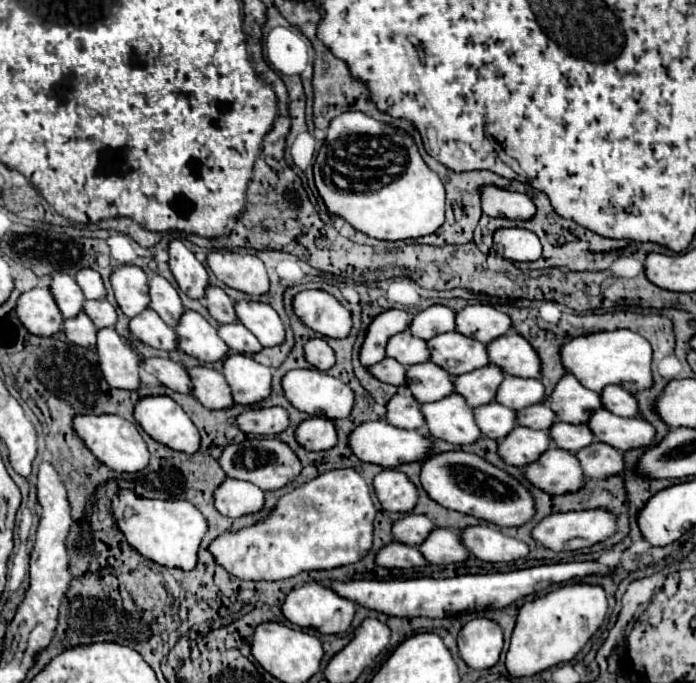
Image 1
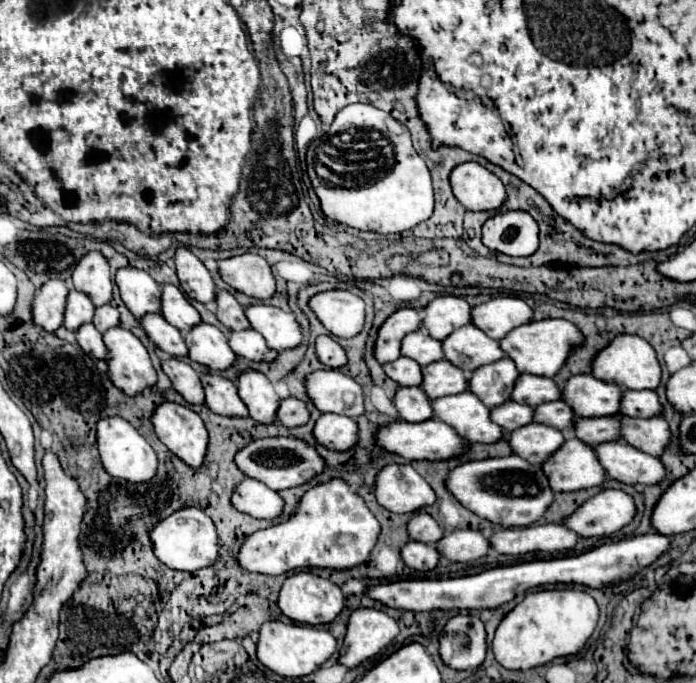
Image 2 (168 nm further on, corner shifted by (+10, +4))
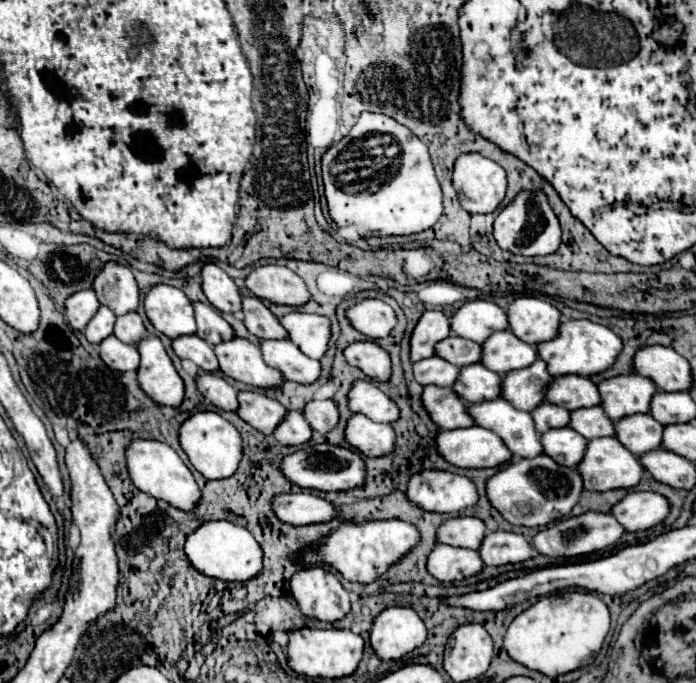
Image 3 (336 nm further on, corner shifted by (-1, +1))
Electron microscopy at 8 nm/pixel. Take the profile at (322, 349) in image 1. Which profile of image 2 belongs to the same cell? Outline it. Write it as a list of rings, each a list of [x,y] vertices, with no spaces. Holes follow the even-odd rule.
[[[319,335],[317,337],[315,353],[317,353],[317,359],[331,369],[339,369],[347,361],[347,355],[345,355],[343,347],[337,341],[333,341],[329,335]]]

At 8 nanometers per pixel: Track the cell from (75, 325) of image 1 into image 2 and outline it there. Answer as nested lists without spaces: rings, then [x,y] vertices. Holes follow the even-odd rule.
[[[91,323],[89,325],[81,325],[81,329],[75,331],[75,337],[77,337],[77,343],[81,345],[81,349],[87,355],[93,355],[97,359],[105,359],[107,357],[107,349],[103,345],[101,333]]]

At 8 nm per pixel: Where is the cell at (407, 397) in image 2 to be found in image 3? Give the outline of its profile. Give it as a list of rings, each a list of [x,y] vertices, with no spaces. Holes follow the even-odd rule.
[[[434,384],[424,386],[422,394],[424,408],[432,416],[432,420],[442,430],[454,430],[454,428],[470,428],[474,426],[474,418],[466,412],[468,404],[462,400],[452,388],[440,388]]]

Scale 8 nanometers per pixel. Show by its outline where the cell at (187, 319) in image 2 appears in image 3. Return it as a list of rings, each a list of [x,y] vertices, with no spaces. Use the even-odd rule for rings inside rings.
[[[194,302],[194,312],[196,312],[196,324],[198,324],[198,336],[206,340],[208,344],[220,344],[224,340],[232,340],[234,328],[212,308],[210,304]]]

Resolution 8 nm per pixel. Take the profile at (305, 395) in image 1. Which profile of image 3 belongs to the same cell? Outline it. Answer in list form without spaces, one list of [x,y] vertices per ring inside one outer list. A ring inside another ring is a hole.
[[[354,382],[350,394],[350,408],[352,412],[366,414],[374,422],[396,422],[400,418],[398,404],[386,396],[378,386],[372,382]]]

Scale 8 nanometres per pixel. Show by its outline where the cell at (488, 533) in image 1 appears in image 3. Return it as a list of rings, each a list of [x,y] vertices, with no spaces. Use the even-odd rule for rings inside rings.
[[[584,512],[580,516],[572,516],[566,518],[542,532],[538,532],[532,538],[532,546],[552,558],[576,558],[582,554],[590,554],[590,552],[598,552],[608,548],[610,544],[614,544],[626,530],[622,528],[622,524],[610,514],[610,512]]]

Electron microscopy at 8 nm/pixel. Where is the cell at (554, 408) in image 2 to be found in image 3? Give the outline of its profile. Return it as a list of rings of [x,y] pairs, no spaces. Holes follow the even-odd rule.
[[[592,406],[592,408],[580,408],[572,412],[570,428],[580,432],[584,438],[594,440],[600,436],[614,436],[614,422],[606,416],[602,406]]]

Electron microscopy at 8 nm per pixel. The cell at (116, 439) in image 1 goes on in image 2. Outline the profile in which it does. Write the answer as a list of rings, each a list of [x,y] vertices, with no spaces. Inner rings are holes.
[[[115,415],[115,417],[105,417],[97,421],[97,447],[99,447],[101,463],[109,475],[127,479],[131,483],[143,483],[153,479],[157,469],[157,455],[151,449],[151,445],[123,417]]]

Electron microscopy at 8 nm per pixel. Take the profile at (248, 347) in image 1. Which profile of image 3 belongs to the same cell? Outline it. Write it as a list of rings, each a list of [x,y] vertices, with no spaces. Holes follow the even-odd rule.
[[[262,340],[260,350],[270,366],[282,370],[286,380],[312,384],[322,374],[322,364],[304,356],[304,352],[300,352],[300,348],[290,340]]]

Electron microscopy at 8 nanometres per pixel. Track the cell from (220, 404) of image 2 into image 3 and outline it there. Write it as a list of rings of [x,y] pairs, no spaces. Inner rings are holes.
[[[240,392],[238,402],[238,416],[266,436],[274,434],[276,424],[280,424],[280,420],[284,420],[288,412],[280,402],[270,400],[268,396],[258,392]]]

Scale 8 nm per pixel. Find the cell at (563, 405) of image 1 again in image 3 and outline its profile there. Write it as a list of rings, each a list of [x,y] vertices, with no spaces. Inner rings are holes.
[[[640,374],[608,378],[598,388],[602,396],[602,408],[614,422],[632,414],[650,412],[650,400],[658,392],[654,380]]]

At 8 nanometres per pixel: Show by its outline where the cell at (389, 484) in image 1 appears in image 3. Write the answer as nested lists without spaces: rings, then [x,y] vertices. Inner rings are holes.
[[[422,470],[408,482],[408,498],[424,510],[456,514],[478,502],[478,490],[468,476]]]

